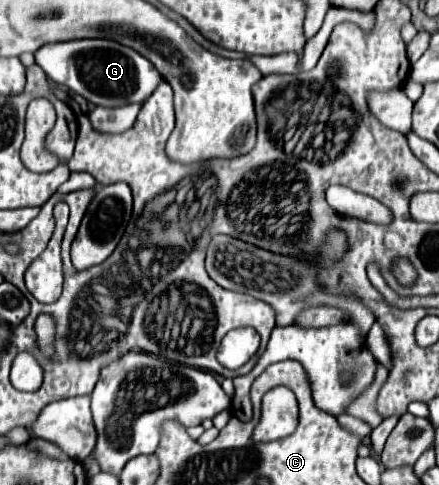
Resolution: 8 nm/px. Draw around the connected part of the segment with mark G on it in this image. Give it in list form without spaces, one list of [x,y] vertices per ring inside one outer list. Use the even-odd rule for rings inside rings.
[[[72,40],[62,44],[46,44],[34,56],[36,64],[52,82],[70,88],[96,106],[106,108],[144,102],[162,80],[152,62],[114,40]]]

